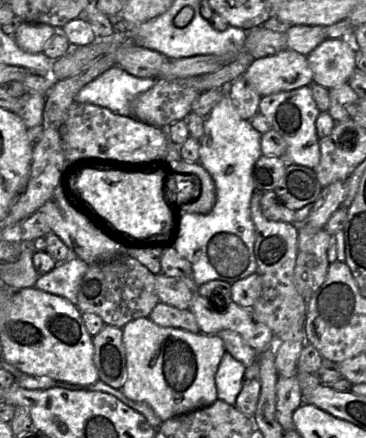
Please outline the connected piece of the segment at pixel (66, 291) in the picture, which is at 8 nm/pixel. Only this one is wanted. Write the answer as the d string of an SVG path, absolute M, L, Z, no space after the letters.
M69 249L67 260L57 263L52 271L39 275L35 288L65 298L76 306L78 286L88 266Z

